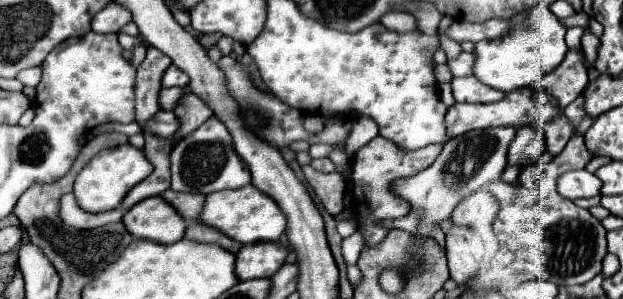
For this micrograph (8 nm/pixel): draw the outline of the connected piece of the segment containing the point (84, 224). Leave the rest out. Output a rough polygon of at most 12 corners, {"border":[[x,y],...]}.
{"border":[[74,194],[60,200],[60,218],[78,230],[120,222],[124,212],[84,212]]}

